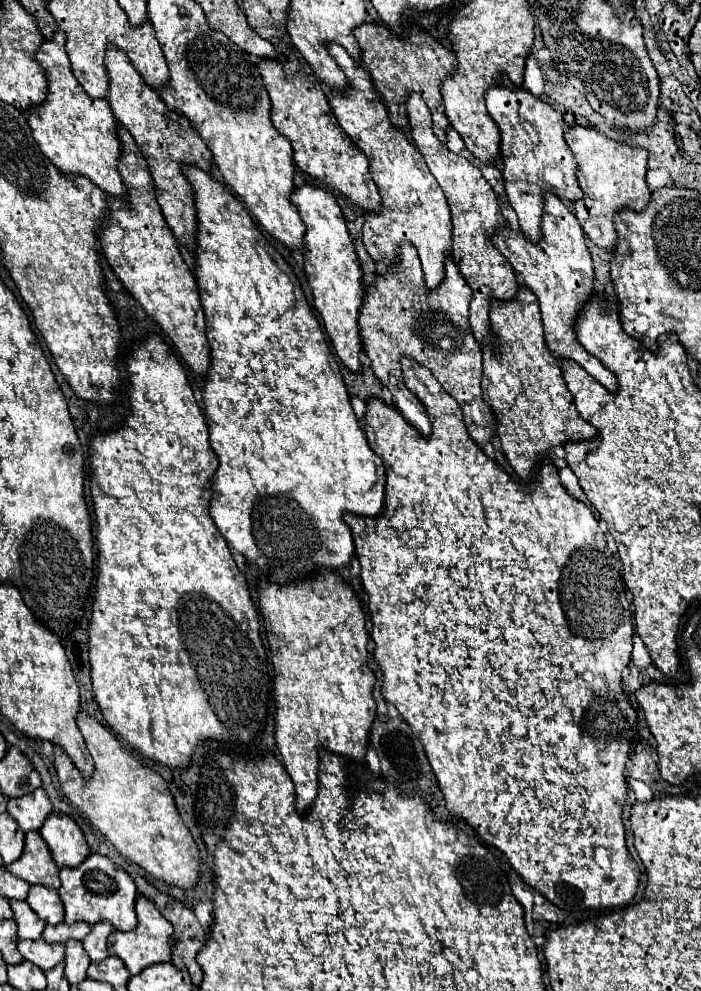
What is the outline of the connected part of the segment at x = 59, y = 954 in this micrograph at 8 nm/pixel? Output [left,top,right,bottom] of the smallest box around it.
[18,939,64,971]

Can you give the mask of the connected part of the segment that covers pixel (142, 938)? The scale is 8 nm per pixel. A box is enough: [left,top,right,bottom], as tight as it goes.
[108,895,174,975]

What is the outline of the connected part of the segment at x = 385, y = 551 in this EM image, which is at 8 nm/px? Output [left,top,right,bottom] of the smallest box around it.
[344,359,640,913]

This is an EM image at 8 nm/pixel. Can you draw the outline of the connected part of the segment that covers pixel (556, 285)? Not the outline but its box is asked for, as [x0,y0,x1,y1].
[494,195,618,393]

